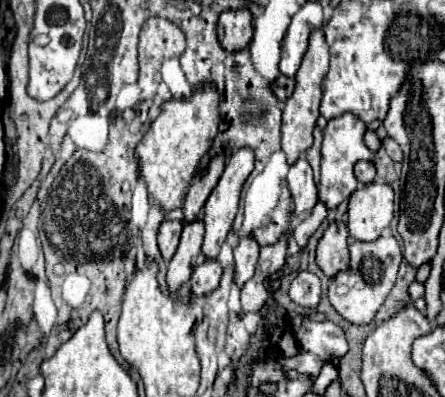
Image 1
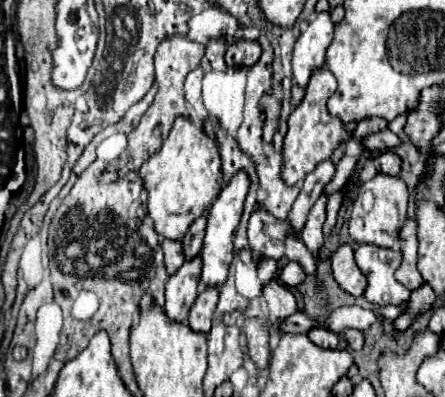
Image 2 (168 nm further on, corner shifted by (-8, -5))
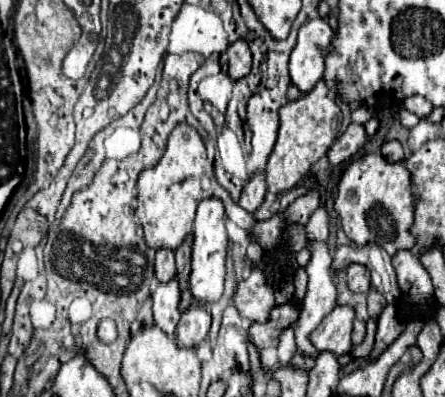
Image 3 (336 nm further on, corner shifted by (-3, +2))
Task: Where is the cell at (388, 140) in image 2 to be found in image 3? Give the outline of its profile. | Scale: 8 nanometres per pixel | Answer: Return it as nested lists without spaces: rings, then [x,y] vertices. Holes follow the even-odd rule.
[[[319,80],[311,92],[303,94],[299,100],[293,100],[293,102],[287,102],[281,110],[279,110],[279,120],[281,120],[281,126],[279,126],[279,138],[277,138],[277,144],[269,156],[269,162],[267,162],[267,170],[265,170],[265,176],[267,176],[267,200],[265,204],[253,214],[255,220],[267,220],[271,216],[269,212],[269,206],[271,202],[277,198],[279,192],[283,190],[289,190],[293,188],[307,172],[309,168],[325,156],[325,152],[329,150],[329,146],[337,140],[339,136],[339,130],[341,130],[341,110],[339,110],[339,104],[331,98],[329,90],[327,90],[327,84],[325,80]]]

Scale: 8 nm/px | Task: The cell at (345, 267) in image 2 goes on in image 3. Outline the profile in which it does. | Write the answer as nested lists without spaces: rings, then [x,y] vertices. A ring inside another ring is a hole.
[[[361,264],[347,266],[347,284],[351,292],[367,292],[369,290],[369,272]]]

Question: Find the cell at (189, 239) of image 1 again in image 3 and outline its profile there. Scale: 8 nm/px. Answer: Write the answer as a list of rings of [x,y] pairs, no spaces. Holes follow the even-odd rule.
[[[177,276],[171,278],[167,284],[159,282],[159,286],[153,292],[153,316],[155,316],[155,324],[167,332],[169,336],[175,334],[175,326],[179,322],[179,300],[181,300],[181,292],[179,292],[179,280]]]

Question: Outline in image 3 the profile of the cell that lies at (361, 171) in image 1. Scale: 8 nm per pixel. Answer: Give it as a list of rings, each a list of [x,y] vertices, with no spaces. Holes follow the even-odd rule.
[[[397,140],[385,142],[385,144],[381,146],[381,156],[383,156],[387,162],[401,162],[401,160],[403,160],[403,146],[401,146]]]

